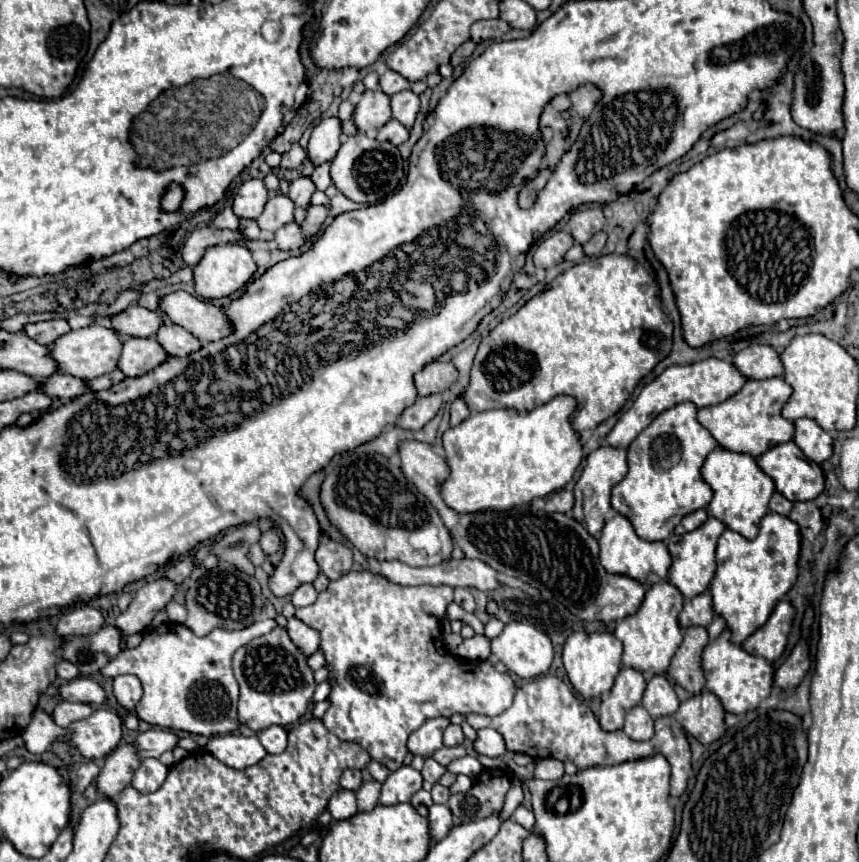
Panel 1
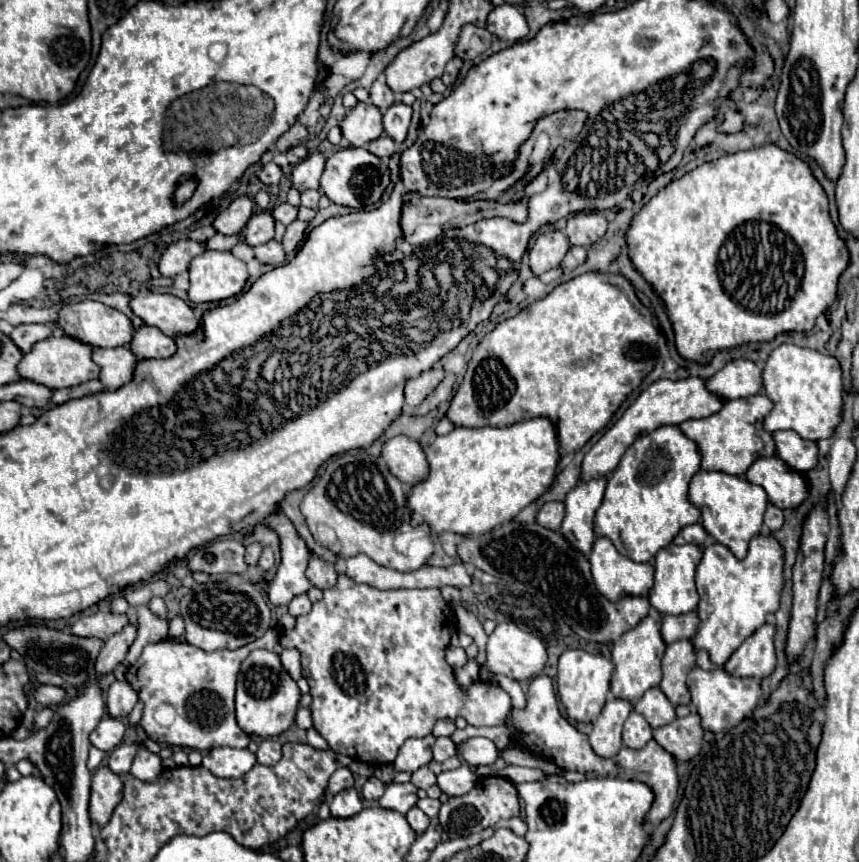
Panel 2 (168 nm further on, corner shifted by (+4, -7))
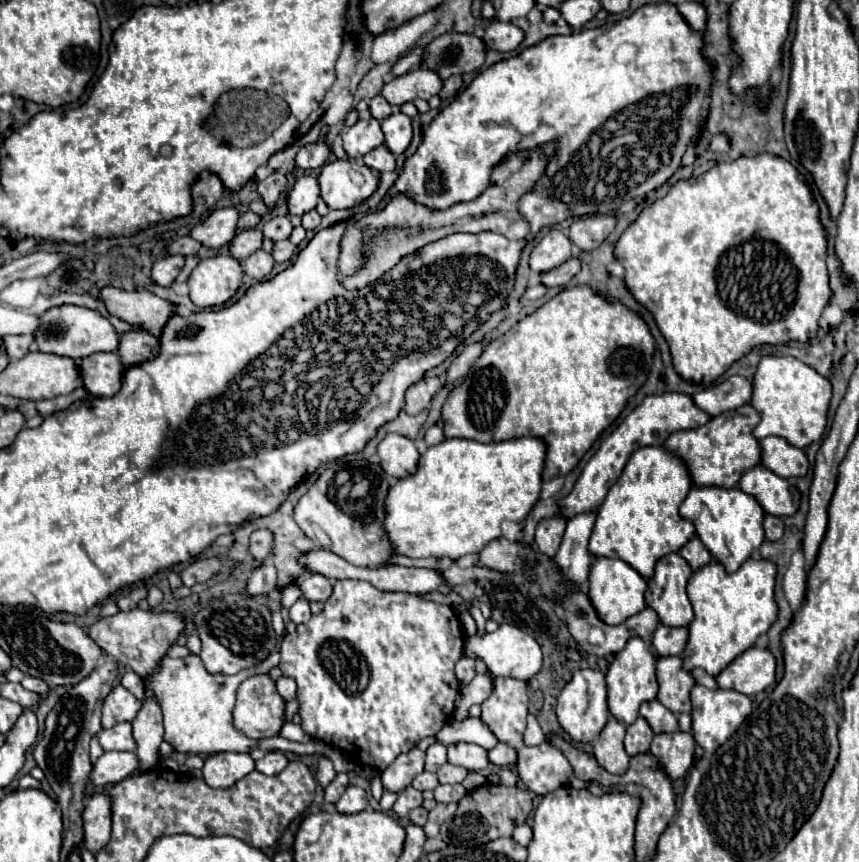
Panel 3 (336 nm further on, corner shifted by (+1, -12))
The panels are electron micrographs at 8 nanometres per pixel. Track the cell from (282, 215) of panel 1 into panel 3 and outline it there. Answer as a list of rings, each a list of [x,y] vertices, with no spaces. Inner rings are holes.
[[[251,228],[251,230],[241,230],[237,232],[237,236],[231,240],[229,244],[229,254],[235,260],[243,260],[247,256],[251,256],[253,252],[257,252],[261,248],[263,236],[259,228]]]

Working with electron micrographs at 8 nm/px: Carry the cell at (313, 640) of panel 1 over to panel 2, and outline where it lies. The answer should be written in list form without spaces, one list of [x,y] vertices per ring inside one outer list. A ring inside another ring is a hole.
[[[284,649],[280,653],[282,665],[286,667],[286,671],[290,671],[292,679],[298,681],[302,677],[302,669],[300,669],[300,651],[298,649]]]

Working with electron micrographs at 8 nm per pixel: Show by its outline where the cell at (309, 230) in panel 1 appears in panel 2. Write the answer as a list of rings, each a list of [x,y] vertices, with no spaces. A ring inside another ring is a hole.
[[[296,219],[294,223],[290,223],[286,227],[286,235],[282,239],[282,245],[284,245],[284,251],[286,253],[292,253],[298,247],[298,243],[304,239],[306,227],[308,227],[308,223],[306,221],[300,221],[300,219]]]

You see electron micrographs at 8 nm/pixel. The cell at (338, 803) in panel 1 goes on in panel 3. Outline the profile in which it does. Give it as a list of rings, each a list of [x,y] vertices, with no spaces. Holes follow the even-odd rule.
[[[349,786],[345,790],[345,794],[341,796],[341,800],[335,804],[339,812],[343,814],[357,814],[363,812],[367,808],[367,794],[363,788],[359,786]]]

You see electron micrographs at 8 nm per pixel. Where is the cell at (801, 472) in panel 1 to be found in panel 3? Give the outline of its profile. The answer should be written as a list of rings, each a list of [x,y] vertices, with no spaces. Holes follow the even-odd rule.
[[[761,464],[747,470],[741,476],[739,488],[745,494],[753,496],[763,508],[763,512],[771,516],[781,516],[781,518],[793,516],[799,508],[799,496],[795,494],[793,486],[785,478],[773,474]]]

